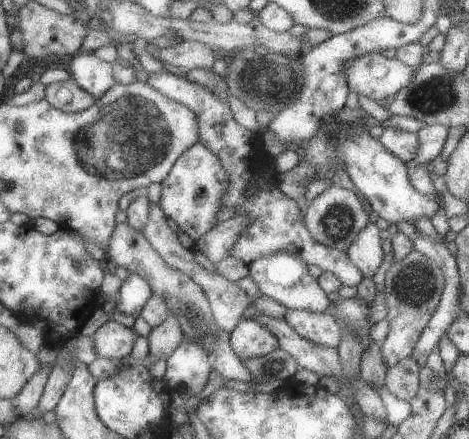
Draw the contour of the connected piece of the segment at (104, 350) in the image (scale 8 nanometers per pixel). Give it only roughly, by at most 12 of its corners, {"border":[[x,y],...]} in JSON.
{"border":[[111,320],[93,335],[101,358],[125,359],[140,337]]}

